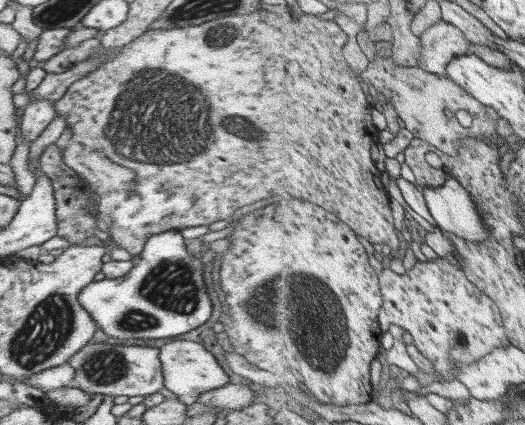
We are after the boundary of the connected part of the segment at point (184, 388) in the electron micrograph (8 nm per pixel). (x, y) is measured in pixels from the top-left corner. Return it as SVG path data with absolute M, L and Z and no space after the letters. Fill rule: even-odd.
M192 341L164 343L158 349L158 360L161 365L163 386L175 395L175 399L186 406L194 403L198 394L228 384L226 373L214 360L212 354L198 343L192 343Z

